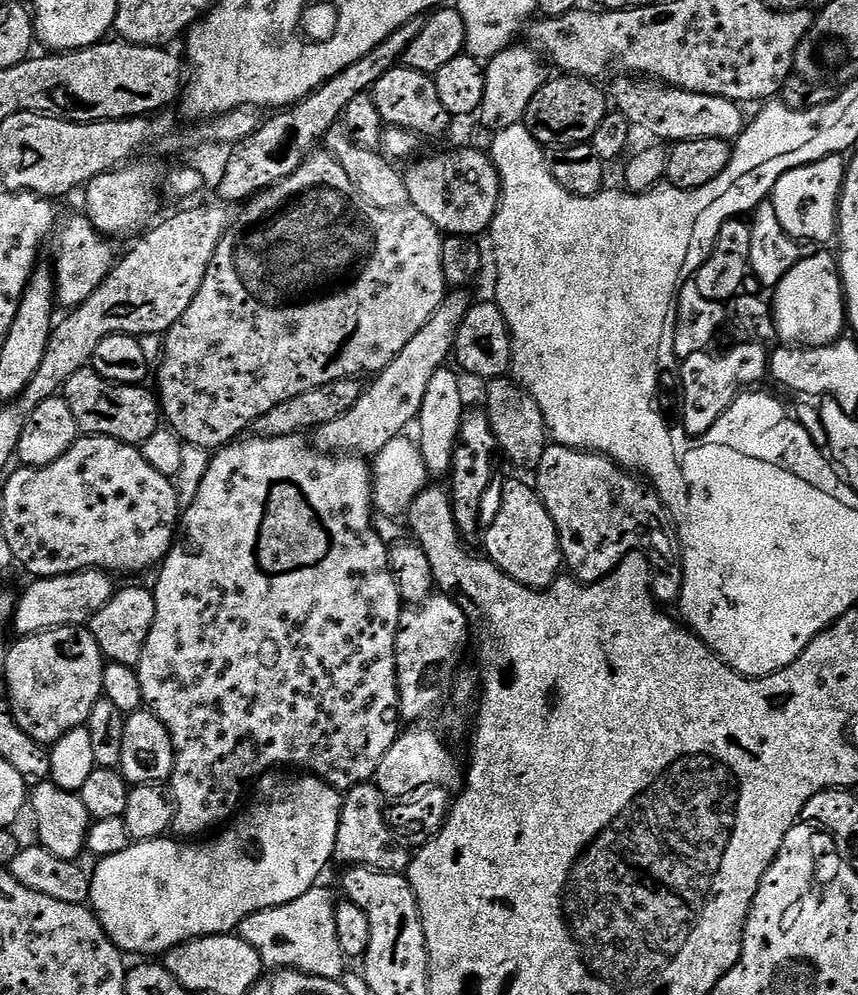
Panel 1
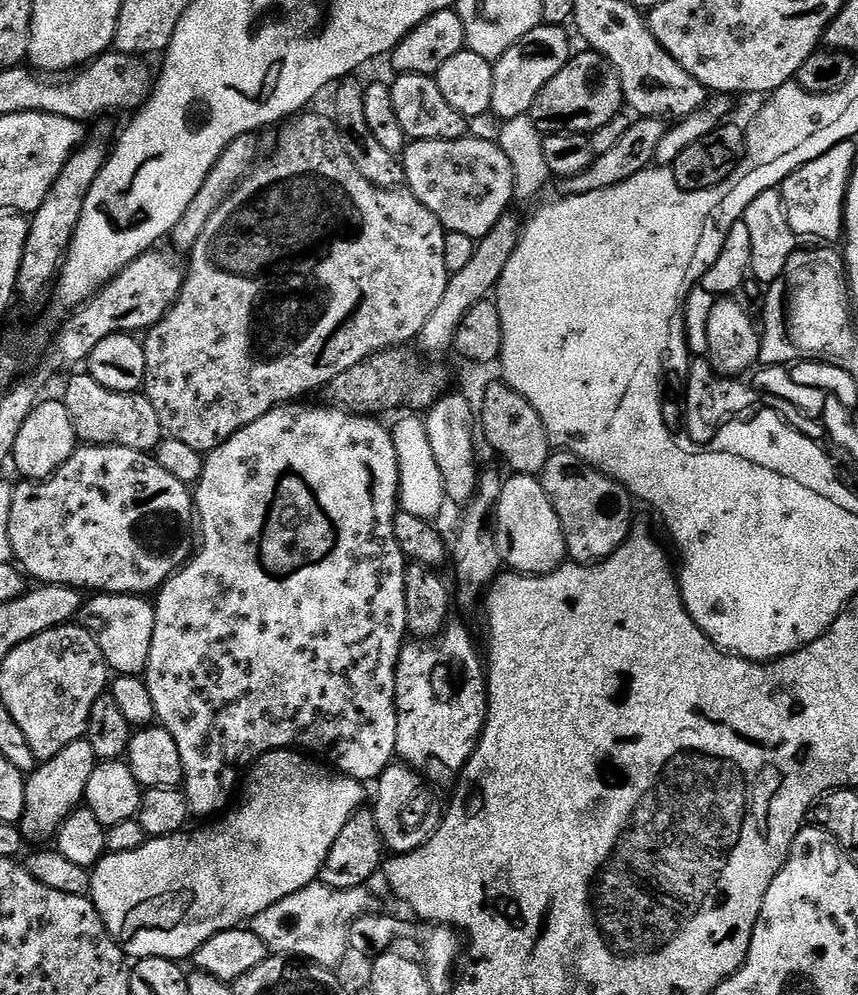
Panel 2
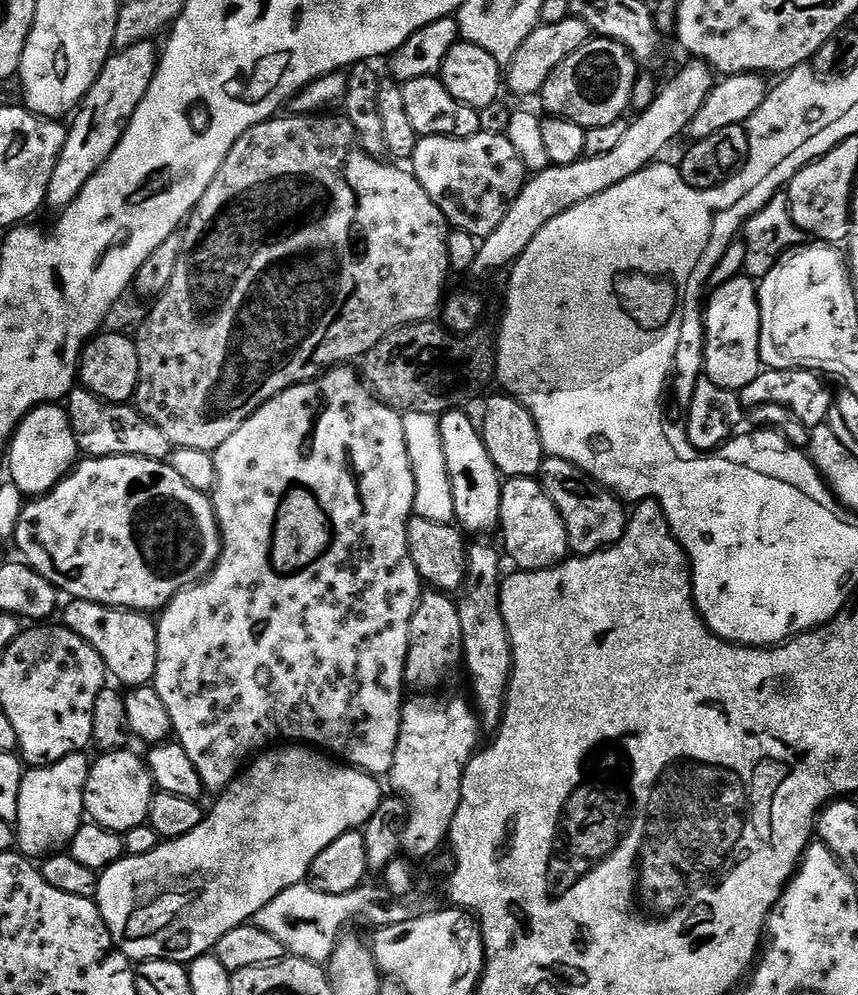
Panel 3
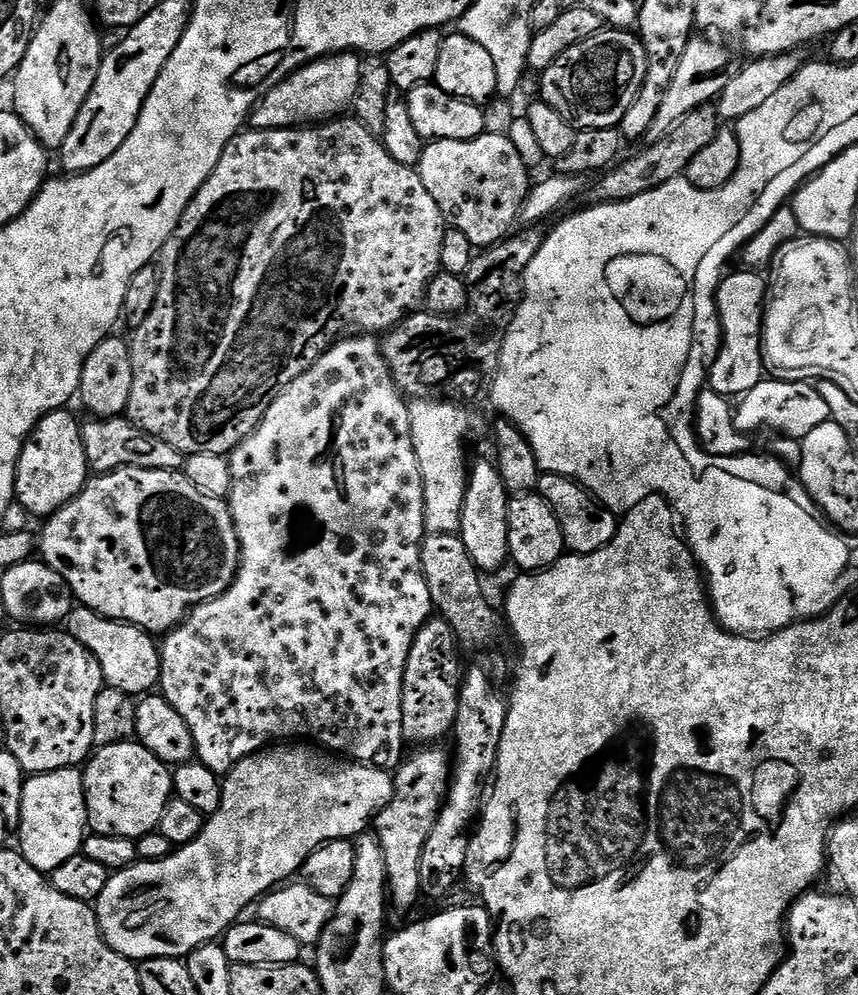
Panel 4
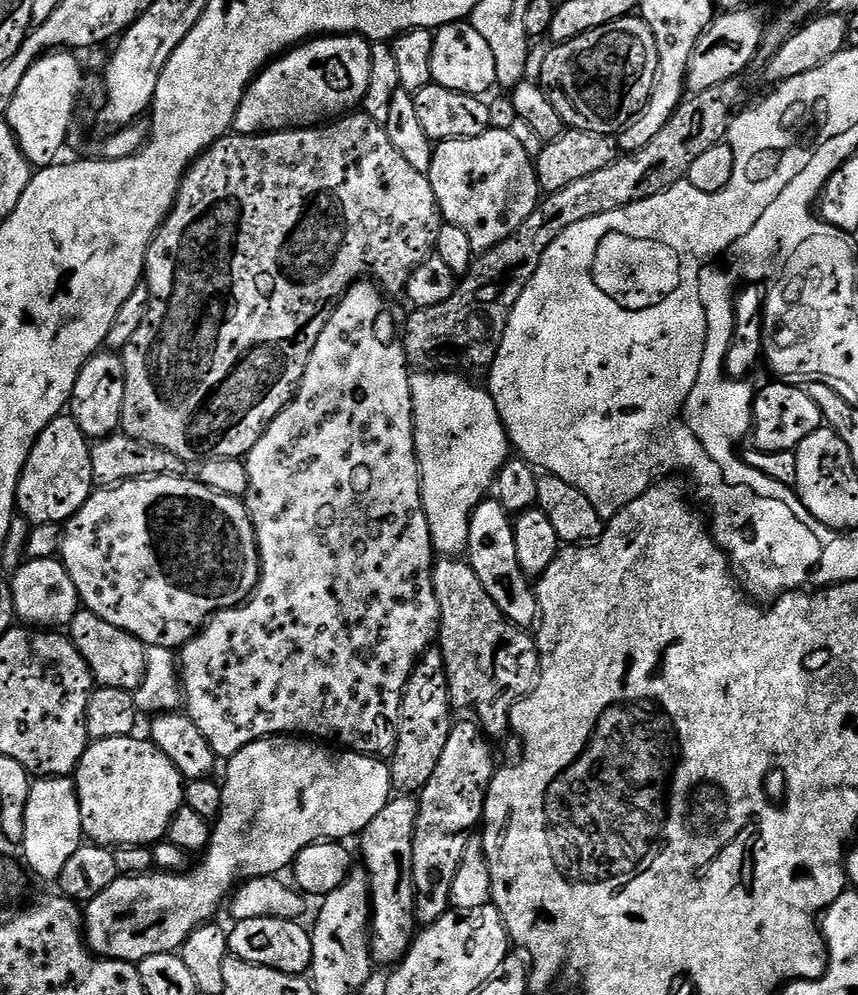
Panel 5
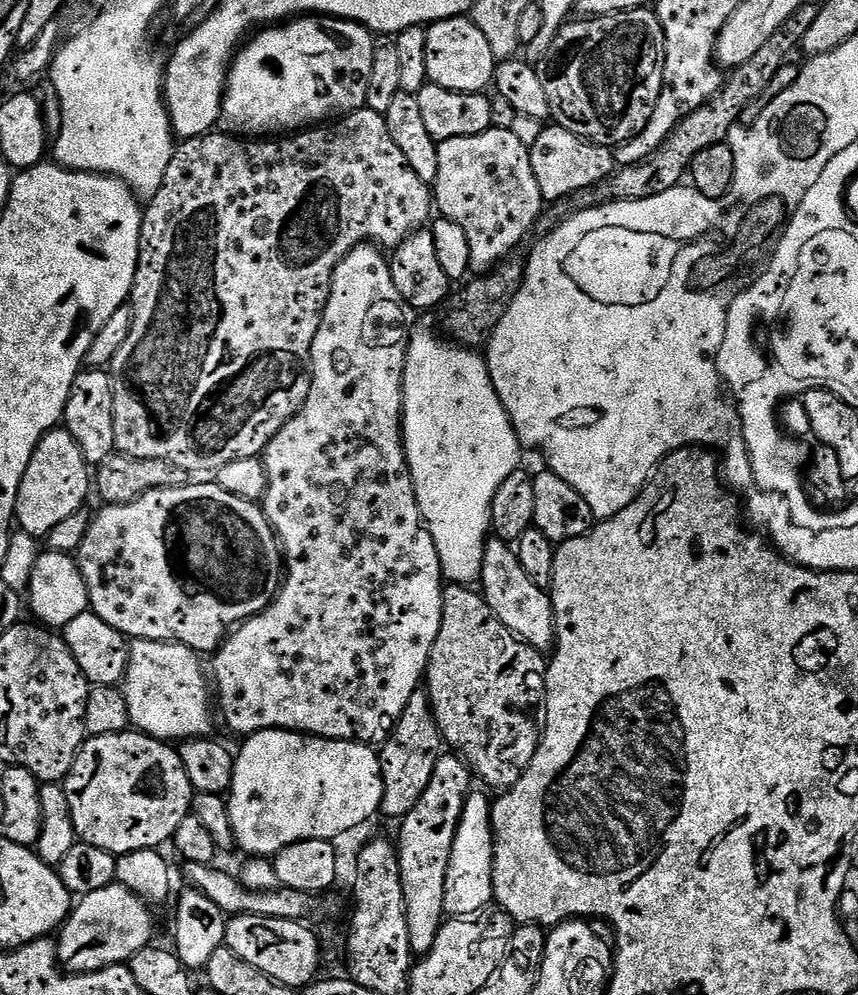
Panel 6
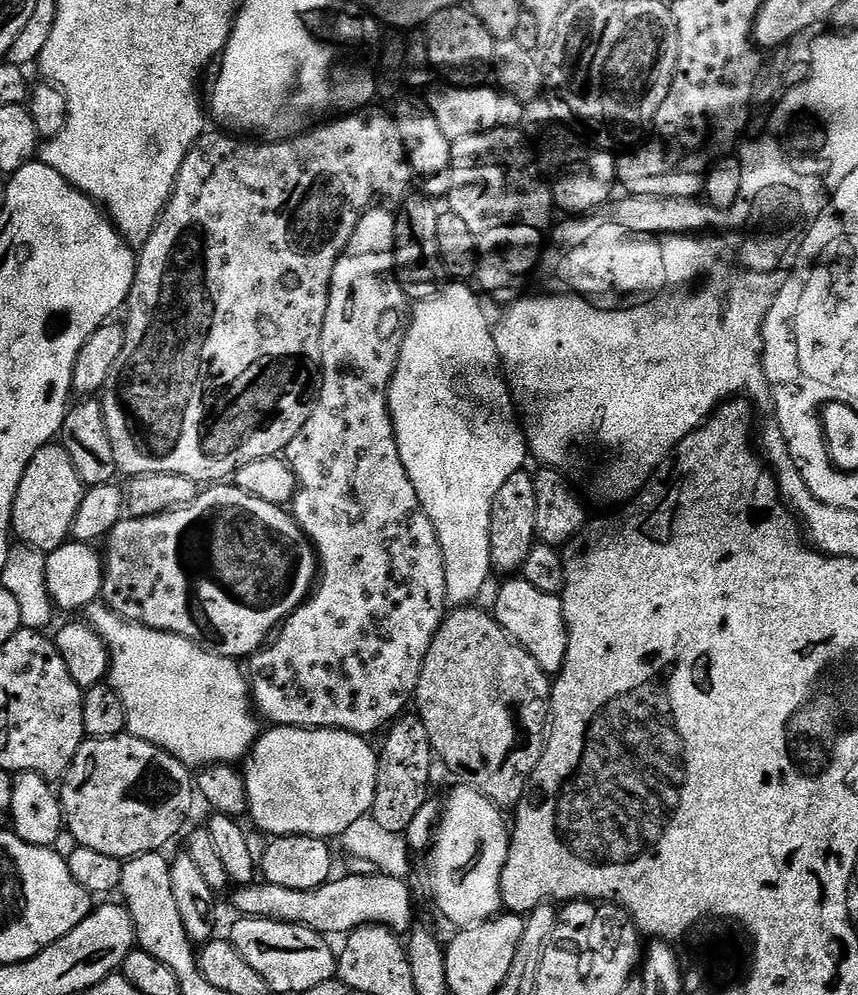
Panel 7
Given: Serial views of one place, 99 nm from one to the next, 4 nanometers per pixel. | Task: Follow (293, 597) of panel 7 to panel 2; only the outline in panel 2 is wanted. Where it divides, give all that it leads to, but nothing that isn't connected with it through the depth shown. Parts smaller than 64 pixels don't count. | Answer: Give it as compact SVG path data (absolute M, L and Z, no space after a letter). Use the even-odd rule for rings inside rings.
M89 444L77 447L76 453L66 461L54 475L47 480L24 480L17 483L12 490L10 502L10 546L15 563L29 577L32 576L40 584L65 584L71 588L87 590L92 594L109 592L110 594L126 594L127 596L147 597L159 592L175 572L179 572L188 563L194 552L194 540L188 537L188 531L194 528L194 496L189 485L178 482L171 474L166 474L162 466L158 466L155 455L129 448L119 448L113 444Z

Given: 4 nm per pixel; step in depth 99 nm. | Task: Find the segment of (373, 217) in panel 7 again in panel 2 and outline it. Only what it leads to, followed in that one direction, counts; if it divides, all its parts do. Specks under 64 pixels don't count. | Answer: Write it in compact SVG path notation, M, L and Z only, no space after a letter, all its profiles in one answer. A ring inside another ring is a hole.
M292 402L270 410L258 418L258 422L250 422L250 426L238 430L238 434L204 456L202 478L194 485L194 516L198 521L198 532L200 528L198 547L188 563L175 572L154 596L154 642L150 642L150 658L146 658L142 678L150 690L150 698L154 698L159 727L167 730L178 745L184 771L184 802L193 817L215 817L223 813L248 769L258 758L279 748L311 754L327 762L341 776L361 782L379 780L396 756L396 667L409 631L404 578L406 561L392 534L400 491L400 467L392 433L376 421L379 419L331 406L311 408L304 403L308 402Z

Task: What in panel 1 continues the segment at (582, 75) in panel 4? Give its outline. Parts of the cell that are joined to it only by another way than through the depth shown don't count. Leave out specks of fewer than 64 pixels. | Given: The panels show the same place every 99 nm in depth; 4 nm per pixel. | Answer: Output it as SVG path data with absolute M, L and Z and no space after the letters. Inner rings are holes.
M560 74L550 78L530 98L522 123L530 134L543 146L563 146L565 144L587 144L591 141L594 130L602 123L602 118L610 110L610 100L595 80L585 80L582 76Z

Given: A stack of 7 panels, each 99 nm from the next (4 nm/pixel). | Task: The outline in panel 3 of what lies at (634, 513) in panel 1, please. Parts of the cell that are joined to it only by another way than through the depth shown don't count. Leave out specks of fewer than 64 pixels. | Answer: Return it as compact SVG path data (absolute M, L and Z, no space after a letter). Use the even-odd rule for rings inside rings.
M548 456L542 462L540 470L538 479L544 485L544 492L550 502L554 502L558 514L562 514L562 522L568 535L568 547L575 555L589 556L603 548L609 548L618 542L618 538L622 538L628 525L629 513L619 496L609 492L604 485L597 484L578 465L562 458Z

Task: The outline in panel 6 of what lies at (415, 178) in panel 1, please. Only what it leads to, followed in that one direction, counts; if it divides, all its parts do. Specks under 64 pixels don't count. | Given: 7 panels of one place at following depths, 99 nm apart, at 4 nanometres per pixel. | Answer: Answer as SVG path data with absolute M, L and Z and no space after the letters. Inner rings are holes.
M487 128L482 134L466 138L450 138L439 141L438 178L434 185L434 208L443 219L458 222L470 242L472 272L483 274L492 271L501 260L513 255L516 248L539 225L540 213L546 202L542 190L538 190L538 178L534 178L534 166L530 166L529 147L515 137L510 128Z

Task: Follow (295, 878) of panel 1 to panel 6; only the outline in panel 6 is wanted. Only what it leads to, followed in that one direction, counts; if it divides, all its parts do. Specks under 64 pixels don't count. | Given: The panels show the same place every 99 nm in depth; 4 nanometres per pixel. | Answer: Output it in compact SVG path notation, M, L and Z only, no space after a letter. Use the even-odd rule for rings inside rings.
M271 728L265 732L255 732L252 736L243 741L244 744L235 753L234 778L232 787L227 793L226 799L230 810L230 822L234 826L234 838L236 848L244 851L244 854L251 856L262 856L275 858L280 851L294 842L303 840L331 840L344 830L353 829L359 823L366 823L373 819L374 814L380 812L380 803L384 793L384 783L382 782L382 770L380 769L380 758L375 747L359 744L353 740L327 740L321 736L306 736L303 732L283 732L281 728ZM119 882L79 897L71 916L58 932L58 960L63 971L97 972L131 961L138 950L153 943L151 911L145 901Z

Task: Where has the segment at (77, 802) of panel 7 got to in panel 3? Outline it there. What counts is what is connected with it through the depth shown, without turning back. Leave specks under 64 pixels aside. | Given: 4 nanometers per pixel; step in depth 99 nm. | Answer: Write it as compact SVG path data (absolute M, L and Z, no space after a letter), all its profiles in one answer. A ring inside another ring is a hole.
M133 750L106 752L91 761L86 790L84 810L87 819L111 832L121 834L148 823L148 811L154 795L152 775L145 757Z

